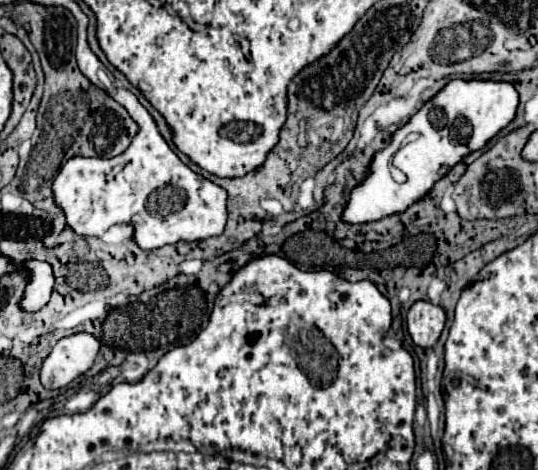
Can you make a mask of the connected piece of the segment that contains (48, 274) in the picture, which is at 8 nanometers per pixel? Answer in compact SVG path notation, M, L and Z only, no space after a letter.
M30 261L28 269L32 271L30 273L32 281L26 287L26 293L22 299L22 309L36 311L48 303L50 291L54 287L54 277L52 277L52 267L42 261Z

